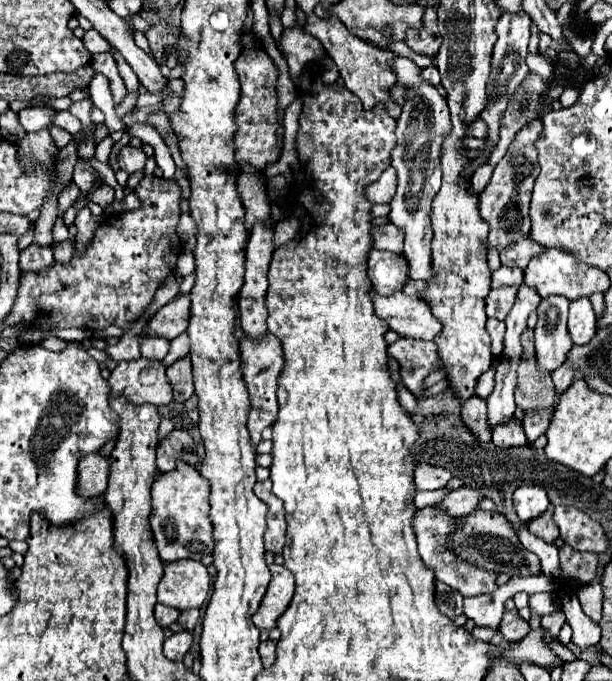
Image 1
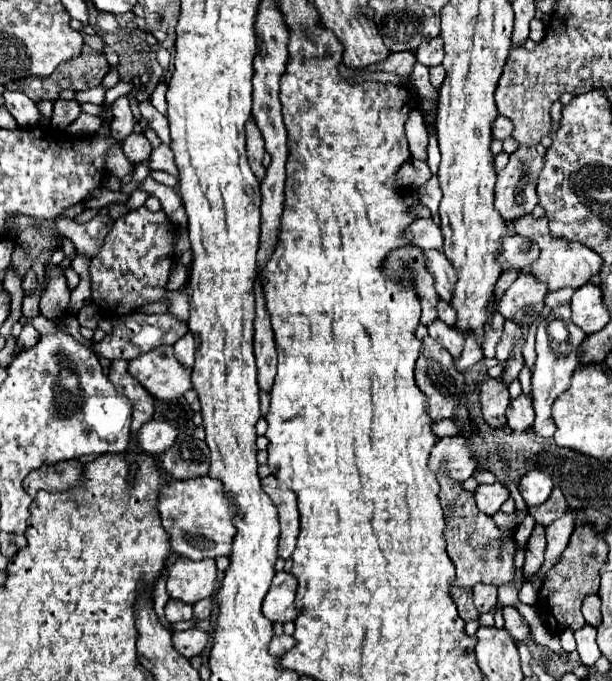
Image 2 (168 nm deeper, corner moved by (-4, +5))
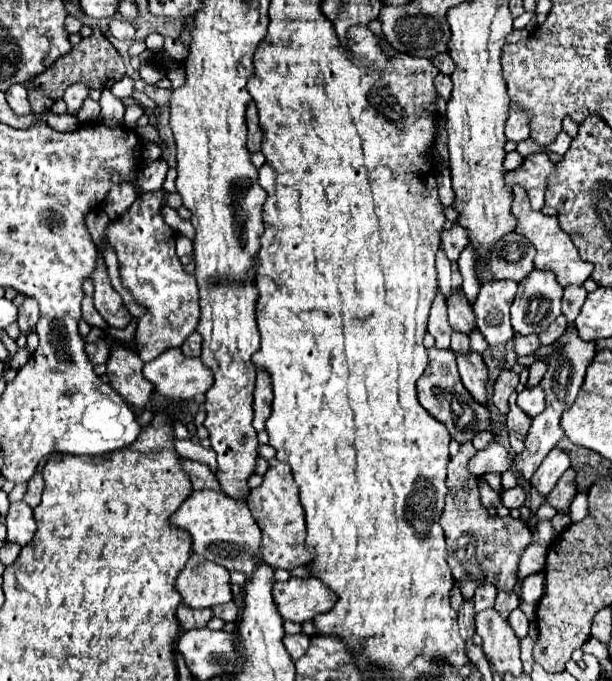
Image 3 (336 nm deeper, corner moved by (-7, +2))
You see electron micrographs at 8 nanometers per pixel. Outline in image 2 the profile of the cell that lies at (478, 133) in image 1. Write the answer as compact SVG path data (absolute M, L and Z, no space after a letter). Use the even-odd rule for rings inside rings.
M499 115L493 123L493 137L495 139L507 139L511 135L511 131L513 131L513 123L507 117Z

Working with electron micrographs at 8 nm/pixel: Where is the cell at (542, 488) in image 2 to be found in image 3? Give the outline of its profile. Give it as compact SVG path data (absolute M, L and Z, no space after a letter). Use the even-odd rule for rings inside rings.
M554 448L554 450L542 460L542 464L538 466L538 470L532 474L530 486L532 486L534 490L538 490L542 496L548 496L548 494L554 490L558 478L568 470L568 466L570 466L568 454L562 452L562 450L558 450L558 448Z

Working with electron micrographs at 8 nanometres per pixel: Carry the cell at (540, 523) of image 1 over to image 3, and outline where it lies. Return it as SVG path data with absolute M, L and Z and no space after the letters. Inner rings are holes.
M568 468L566 474L562 474L562 478L558 480L556 488L550 492L550 496L546 498L546 504L552 506L556 512L566 514L570 502L576 496L576 486L574 486L574 470Z

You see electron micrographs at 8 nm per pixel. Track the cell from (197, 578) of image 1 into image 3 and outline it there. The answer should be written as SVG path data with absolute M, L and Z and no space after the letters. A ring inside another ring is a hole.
M196 554L190 556L176 580L182 604L190 608L212 608L232 600L228 570Z

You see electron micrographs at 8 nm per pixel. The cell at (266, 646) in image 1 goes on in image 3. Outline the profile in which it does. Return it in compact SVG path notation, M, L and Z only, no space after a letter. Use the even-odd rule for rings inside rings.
M294 634L294 636L284 636L284 646L290 652L290 658L296 662L300 656L306 654L308 646L310 646L310 636L306 634Z

